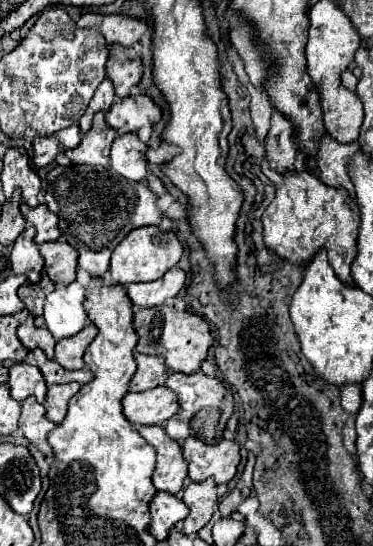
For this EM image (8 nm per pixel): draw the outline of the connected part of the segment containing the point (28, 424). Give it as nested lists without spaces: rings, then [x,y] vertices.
[[[28,397],[28,399],[22,401],[22,415],[20,415],[20,425],[18,427],[22,429],[24,437],[32,445],[36,445],[46,459],[52,457],[52,449],[46,443],[46,437],[56,427],[56,423],[46,419],[46,407],[40,405],[34,397]]]

